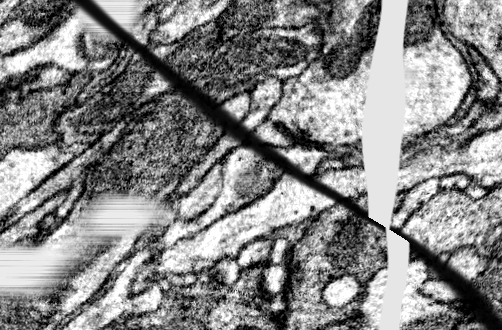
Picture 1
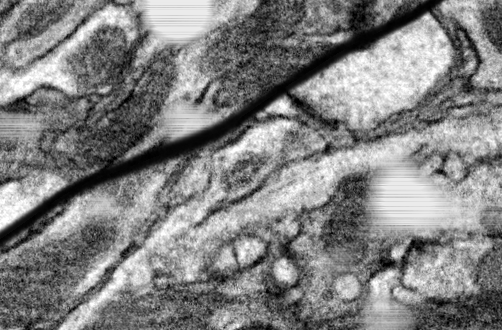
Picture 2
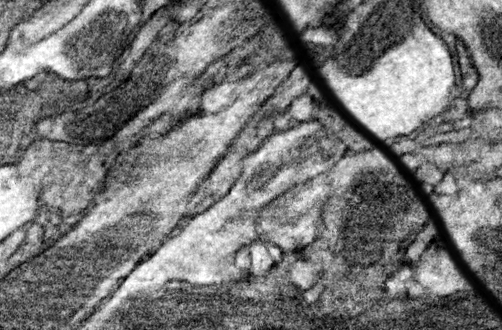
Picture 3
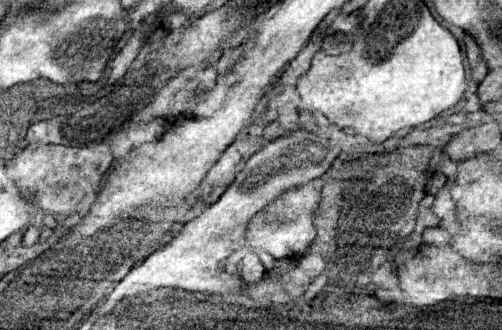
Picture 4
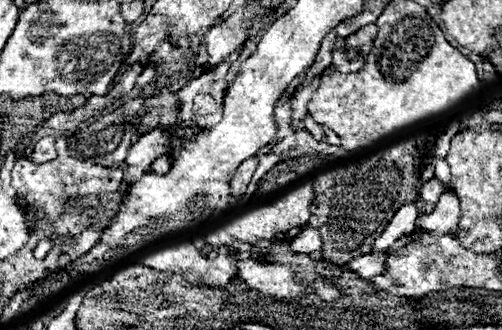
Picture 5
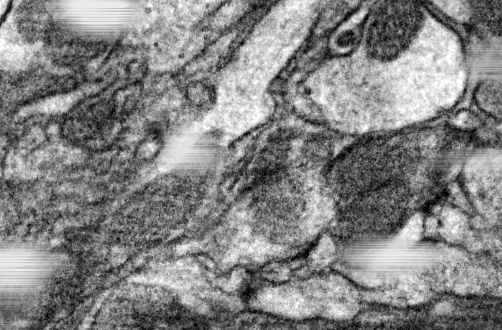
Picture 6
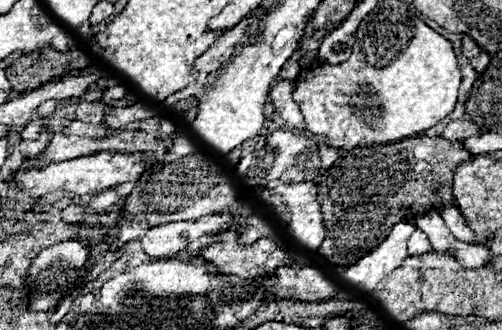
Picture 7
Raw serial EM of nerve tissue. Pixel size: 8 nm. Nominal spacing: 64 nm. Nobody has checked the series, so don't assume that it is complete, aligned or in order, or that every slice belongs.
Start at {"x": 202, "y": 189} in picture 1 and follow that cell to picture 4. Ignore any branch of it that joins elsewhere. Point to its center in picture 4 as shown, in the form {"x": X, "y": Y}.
{"x": 225, "y": 170}

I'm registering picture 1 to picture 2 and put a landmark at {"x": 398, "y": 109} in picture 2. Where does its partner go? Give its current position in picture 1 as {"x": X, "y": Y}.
{"x": 425, "y": 131}

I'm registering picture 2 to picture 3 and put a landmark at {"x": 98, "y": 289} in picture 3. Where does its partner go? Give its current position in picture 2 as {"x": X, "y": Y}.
{"x": 86, "y": 279}

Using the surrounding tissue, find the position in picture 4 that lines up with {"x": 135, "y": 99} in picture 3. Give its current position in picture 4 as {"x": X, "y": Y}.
{"x": 130, "y": 103}

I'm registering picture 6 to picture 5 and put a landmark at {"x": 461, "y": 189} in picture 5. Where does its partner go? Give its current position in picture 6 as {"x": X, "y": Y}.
{"x": 470, "y": 205}

